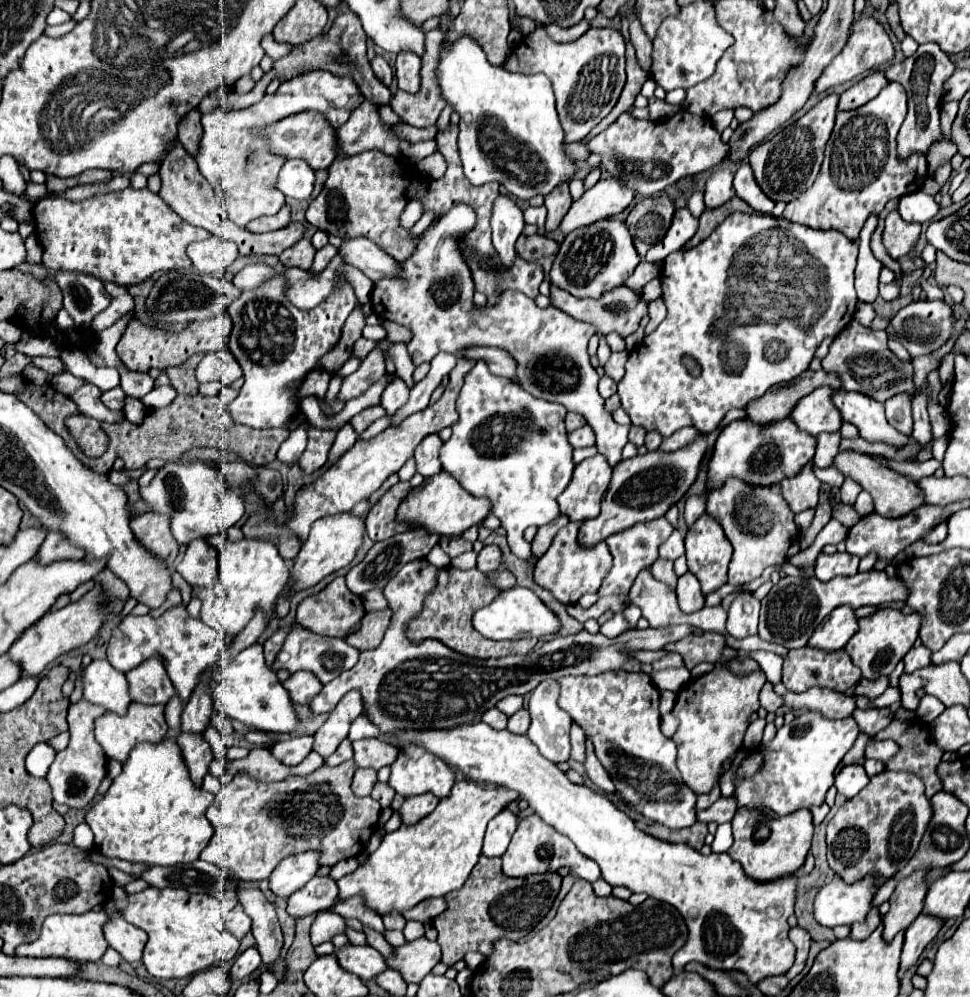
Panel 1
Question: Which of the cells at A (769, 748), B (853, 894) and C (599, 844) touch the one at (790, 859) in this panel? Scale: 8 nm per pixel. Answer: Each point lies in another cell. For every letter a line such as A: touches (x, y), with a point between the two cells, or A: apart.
A: touches (772, 812)
B: apart
C: touches (752, 878)

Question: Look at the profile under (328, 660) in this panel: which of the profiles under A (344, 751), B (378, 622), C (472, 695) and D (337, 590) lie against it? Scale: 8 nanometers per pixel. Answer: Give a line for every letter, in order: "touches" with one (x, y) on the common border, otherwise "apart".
A: apart
B: touches (351, 645)
C: touches (345, 670)
D: touches (317, 633)

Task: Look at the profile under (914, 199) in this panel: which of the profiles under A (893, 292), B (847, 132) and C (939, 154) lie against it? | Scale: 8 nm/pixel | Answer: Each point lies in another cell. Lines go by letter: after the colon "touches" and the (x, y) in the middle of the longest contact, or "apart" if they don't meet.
A: apart
B: touches (907, 193)
C: apart

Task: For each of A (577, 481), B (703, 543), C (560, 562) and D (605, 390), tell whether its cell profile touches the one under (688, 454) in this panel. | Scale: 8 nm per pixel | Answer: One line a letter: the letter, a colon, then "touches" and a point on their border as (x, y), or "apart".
A: touches (602, 498)
B: apart
C: touches (584, 544)
D: apart

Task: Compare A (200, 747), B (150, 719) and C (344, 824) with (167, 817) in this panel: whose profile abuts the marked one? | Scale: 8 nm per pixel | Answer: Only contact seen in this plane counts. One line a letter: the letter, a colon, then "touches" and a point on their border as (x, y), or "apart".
A: touches (185, 763)
B: touches (152, 742)
C: touches (211, 824)

